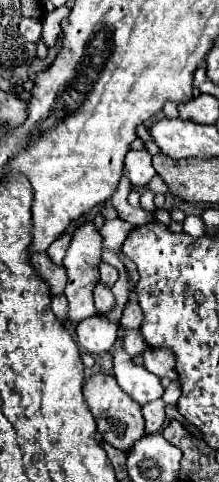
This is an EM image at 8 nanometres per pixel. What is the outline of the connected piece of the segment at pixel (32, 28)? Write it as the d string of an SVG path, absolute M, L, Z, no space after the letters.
M21 18L19 22L19 34L25 36L29 42L37 42L41 36L41 22L35 22L33 18Z

